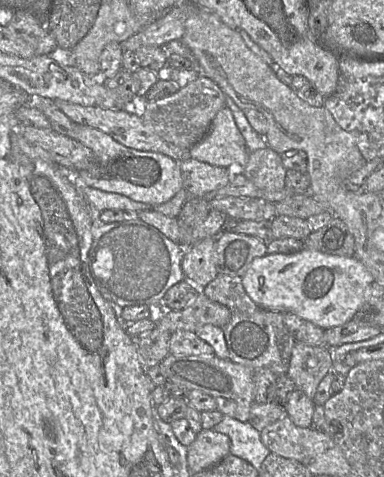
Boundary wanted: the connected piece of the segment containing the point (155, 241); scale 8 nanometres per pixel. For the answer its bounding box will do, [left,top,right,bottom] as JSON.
[76,185,185,309]

